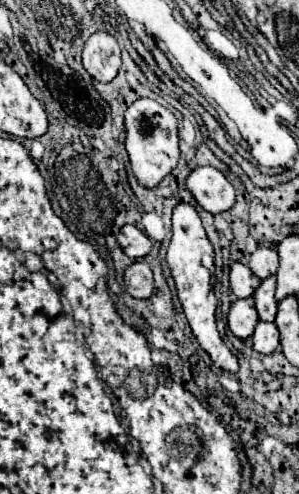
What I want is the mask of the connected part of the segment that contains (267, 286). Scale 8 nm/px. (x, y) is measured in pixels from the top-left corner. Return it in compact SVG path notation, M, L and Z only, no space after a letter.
M270 275L260 283L260 287L254 293L256 311L258 311L258 317L262 321L274 321L274 317L276 317L278 303L274 299L274 289L276 289L276 277Z

